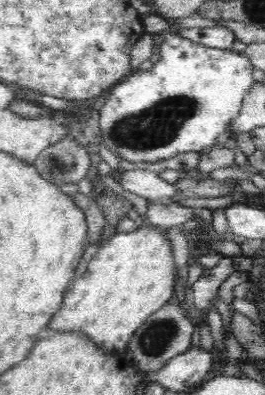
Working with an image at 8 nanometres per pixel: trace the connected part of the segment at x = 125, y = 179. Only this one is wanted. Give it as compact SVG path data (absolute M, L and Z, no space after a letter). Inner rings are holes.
M134 169L119 172L115 176L124 190L133 192L148 200L156 201L159 198L176 196L178 187L174 183L162 180L160 175L150 170Z

